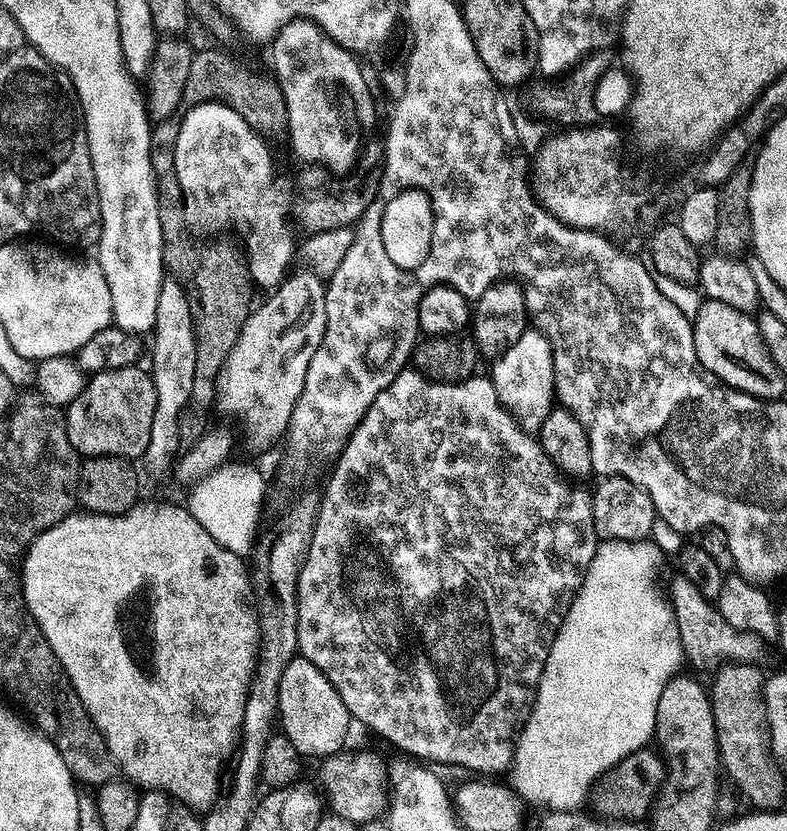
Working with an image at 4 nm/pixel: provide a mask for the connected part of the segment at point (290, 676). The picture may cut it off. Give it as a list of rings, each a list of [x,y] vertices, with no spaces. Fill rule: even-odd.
[[[295,655],[283,671],[280,688],[277,690],[278,728],[286,738],[290,738],[290,746],[298,750],[301,757],[334,756],[345,747],[344,739],[348,736],[350,717],[346,710],[346,702],[334,690],[334,686],[305,656]]]

